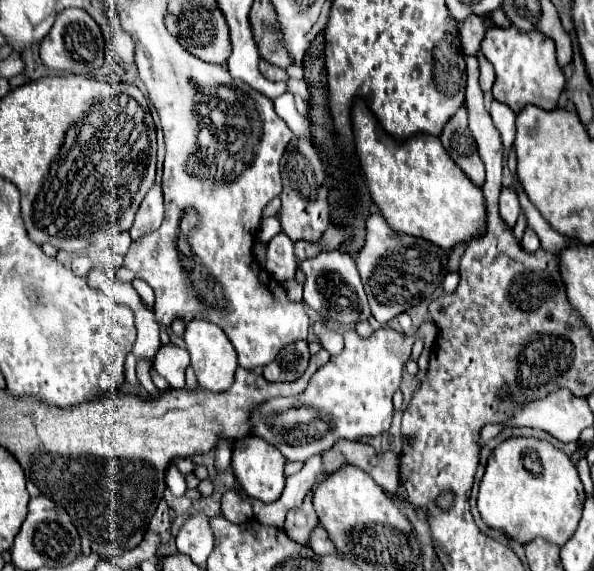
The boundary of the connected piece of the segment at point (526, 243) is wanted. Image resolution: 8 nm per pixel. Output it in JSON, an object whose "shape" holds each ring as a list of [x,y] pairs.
{"shape":[[[526,229],[526,233],[524,233],[524,239],[522,239],[522,249],[526,251],[526,253],[536,253],[538,251],[538,245],[540,245],[540,239],[538,239],[538,235],[532,231],[532,229]]]}

